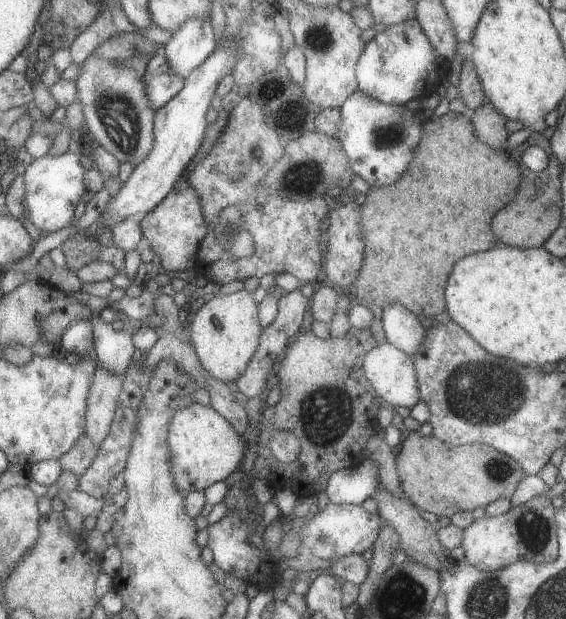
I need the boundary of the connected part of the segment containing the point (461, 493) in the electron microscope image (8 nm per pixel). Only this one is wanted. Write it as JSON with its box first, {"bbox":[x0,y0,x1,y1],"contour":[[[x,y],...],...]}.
{"bbox":[395,431,524,517],"contour":[[[410,431],[408,436],[399,444],[395,450],[395,462],[399,484],[404,497],[408,499],[415,508],[423,512],[433,513],[437,517],[451,517],[457,510],[472,512],[481,506],[485,508],[490,502],[497,498],[511,499],[517,482],[524,476],[523,470],[513,462],[509,456],[490,448],[482,443],[469,445],[449,446],[432,435],[422,436],[417,431]]]}

